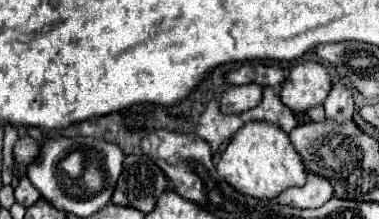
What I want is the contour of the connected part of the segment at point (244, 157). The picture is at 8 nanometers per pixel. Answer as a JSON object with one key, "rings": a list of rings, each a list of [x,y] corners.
{"rings":[[[248,123],[248,127],[240,129],[222,151],[216,171],[238,193],[256,199],[276,199],[280,191],[288,187],[304,187],[306,183],[306,169],[292,147],[288,133],[280,131],[280,127],[270,127],[268,123]]]}

